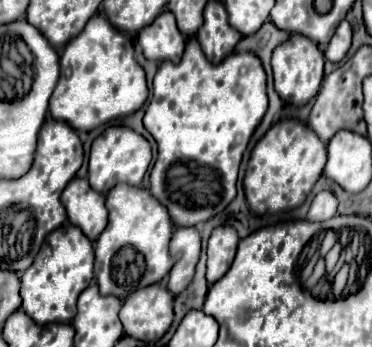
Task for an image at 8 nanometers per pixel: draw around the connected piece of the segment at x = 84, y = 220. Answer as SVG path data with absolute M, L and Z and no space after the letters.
M72 178L60 198L66 206L68 220L82 228L82 232L94 242L108 224L104 194L92 190L86 178Z

